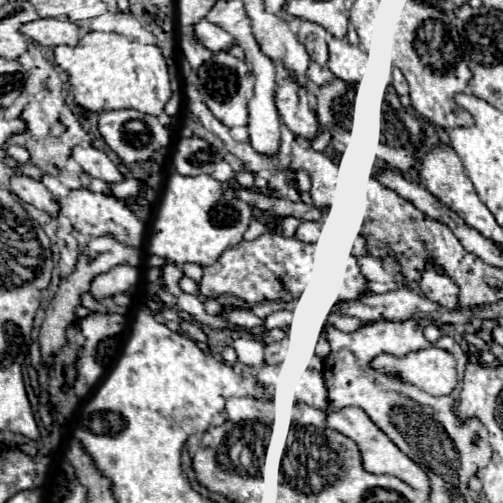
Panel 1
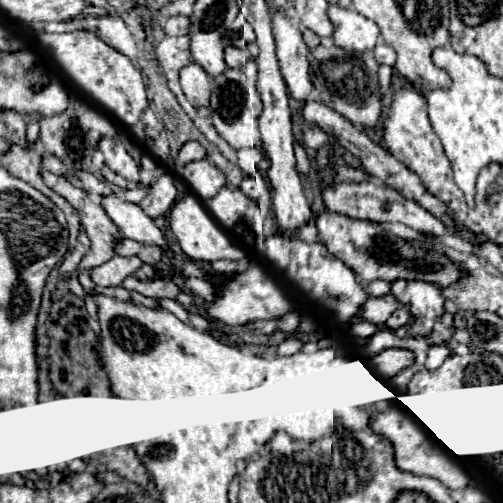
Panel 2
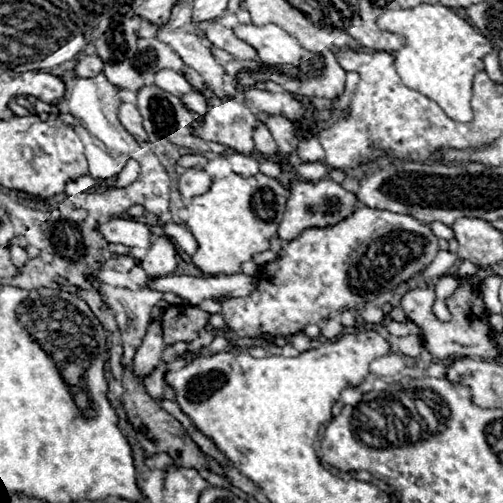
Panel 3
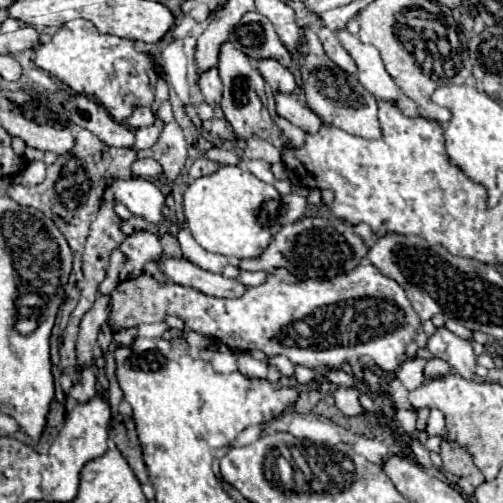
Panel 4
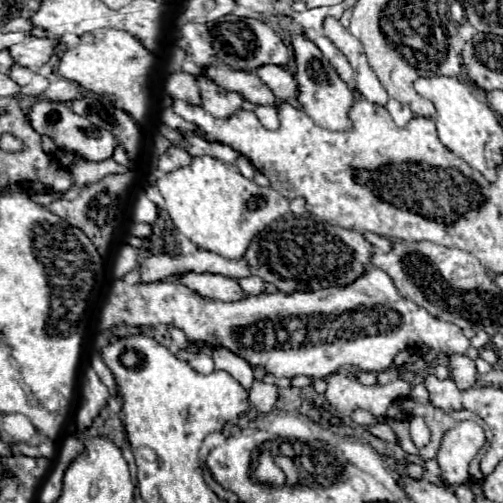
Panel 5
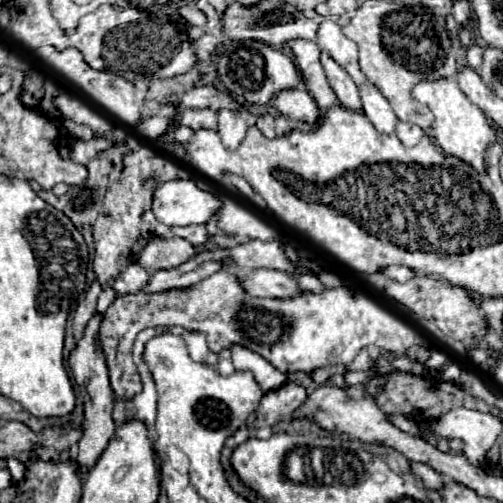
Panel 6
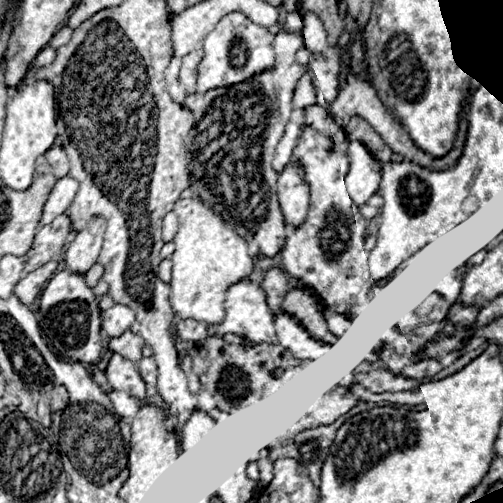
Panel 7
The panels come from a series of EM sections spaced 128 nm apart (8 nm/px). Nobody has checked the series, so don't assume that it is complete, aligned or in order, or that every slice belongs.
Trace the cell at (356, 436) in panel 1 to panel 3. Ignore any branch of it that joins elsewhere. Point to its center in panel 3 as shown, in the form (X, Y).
(491, 385)

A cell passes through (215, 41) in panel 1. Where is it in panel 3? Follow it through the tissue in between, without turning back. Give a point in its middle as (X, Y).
(175, 84)

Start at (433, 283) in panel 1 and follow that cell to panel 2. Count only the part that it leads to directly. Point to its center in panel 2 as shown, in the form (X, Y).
(426, 304)

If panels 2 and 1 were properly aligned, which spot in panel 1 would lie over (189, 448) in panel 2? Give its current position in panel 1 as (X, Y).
(141, 427)

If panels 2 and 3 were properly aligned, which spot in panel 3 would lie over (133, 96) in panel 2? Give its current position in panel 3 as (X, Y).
(78, 151)

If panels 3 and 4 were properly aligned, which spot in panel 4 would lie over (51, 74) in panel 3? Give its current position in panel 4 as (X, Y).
(155, 6)

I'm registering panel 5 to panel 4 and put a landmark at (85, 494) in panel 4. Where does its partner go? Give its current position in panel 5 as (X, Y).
(67, 489)

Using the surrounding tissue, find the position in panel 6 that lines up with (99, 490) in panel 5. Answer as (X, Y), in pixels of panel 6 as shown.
(122, 487)

